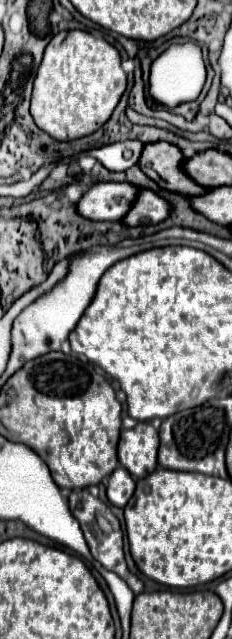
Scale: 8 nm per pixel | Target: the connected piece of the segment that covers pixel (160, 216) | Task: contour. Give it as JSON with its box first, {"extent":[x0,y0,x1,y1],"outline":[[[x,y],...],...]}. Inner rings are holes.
{"extent":[123,190,171,226],"outline":[[[141,190],[139,200],[133,204],[131,212],[123,218],[127,226],[147,226],[159,224],[171,216],[171,204],[155,194],[153,190]]]}

